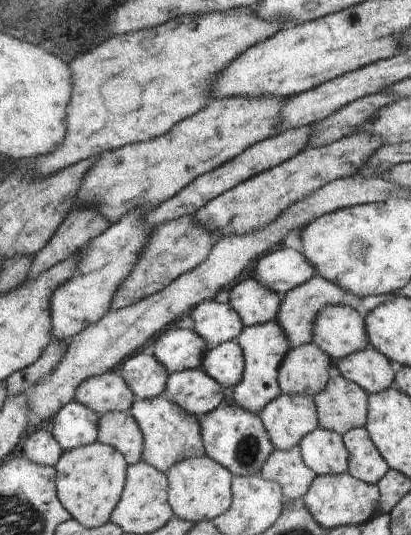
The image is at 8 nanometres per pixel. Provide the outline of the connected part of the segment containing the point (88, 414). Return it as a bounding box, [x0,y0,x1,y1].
[51,400,100,449]

